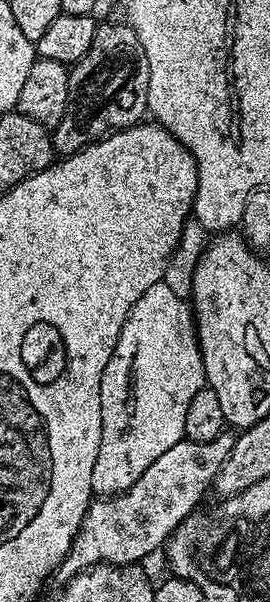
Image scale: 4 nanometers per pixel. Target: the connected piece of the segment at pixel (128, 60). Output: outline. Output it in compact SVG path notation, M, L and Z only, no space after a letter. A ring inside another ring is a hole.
M124 20L102 21L91 48L87 48L87 56L74 62L70 69L67 108L63 120L51 130L54 151L68 156L116 130L138 125L149 108L148 91L149 65L139 36Z

